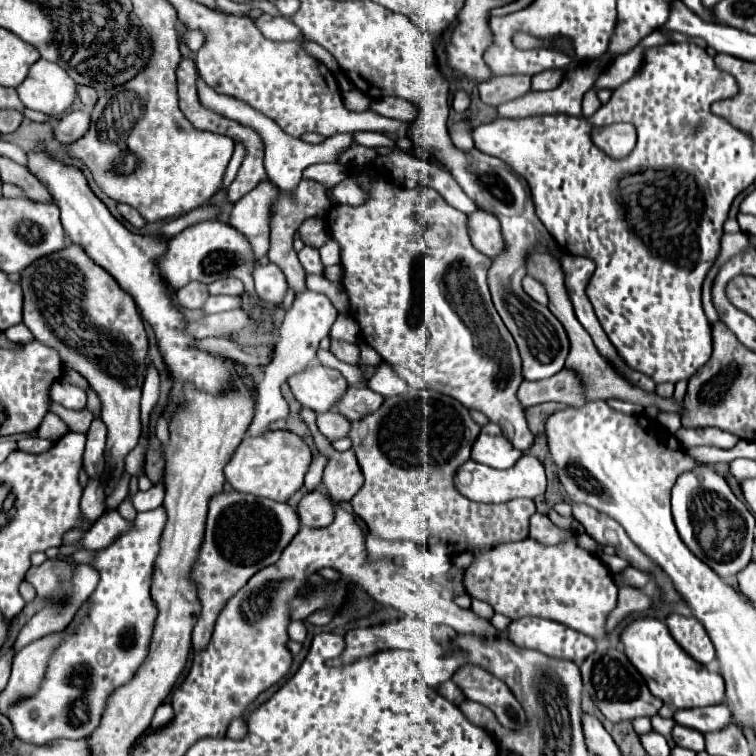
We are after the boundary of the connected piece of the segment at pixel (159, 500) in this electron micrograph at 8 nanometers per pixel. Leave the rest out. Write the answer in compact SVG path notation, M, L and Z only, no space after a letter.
M165 470L161 472L161 482L151 486L147 492L137 492L133 496L133 506L137 512L145 512L145 510L153 510L157 506L163 504L163 498L165 498Z

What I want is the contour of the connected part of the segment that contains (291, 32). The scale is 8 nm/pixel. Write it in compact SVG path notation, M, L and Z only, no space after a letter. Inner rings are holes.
M261 14L259 18L253 20L261 34L269 40L297 40L297 38L303 38L301 34L301 28L295 26L293 22L285 20L285 18L275 18L275 16L269 16L269 14Z

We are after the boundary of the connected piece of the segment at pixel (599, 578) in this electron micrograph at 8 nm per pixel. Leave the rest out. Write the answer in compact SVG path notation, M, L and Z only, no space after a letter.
M535 538L511 542L475 556L475 562L465 570L465 588L469 596L487 600L495 612L511 620L523 616L541 616L557 620L595 640L605 640L605 622L617 604L617 586L611 572L599 556L581 548L569 538L555 546L545 546Z

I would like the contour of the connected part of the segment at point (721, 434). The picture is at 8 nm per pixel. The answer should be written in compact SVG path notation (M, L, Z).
M679 428L677 430L677 440L683 442L685 448L695 448L695 446L717 446L717 448L733 448L739 438L721 430L721 428Z

